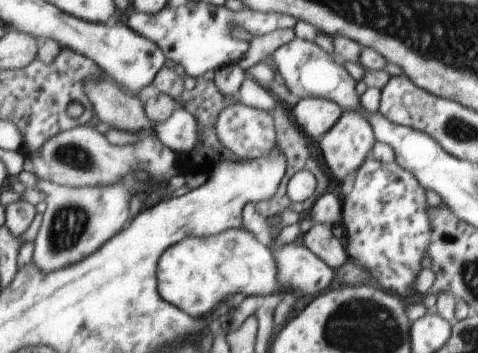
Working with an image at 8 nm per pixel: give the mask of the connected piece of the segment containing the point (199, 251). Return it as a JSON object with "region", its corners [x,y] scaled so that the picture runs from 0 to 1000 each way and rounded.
{"region":[[[508,646],[441,671],[397,671],[362,697],[335,748],[335,827],[345,853],[379,881],[425,901],[450,887],[458,861],[490,833],[588,841],[598,833],[598,816],[586,802],[582,742],[569,708]]]}

